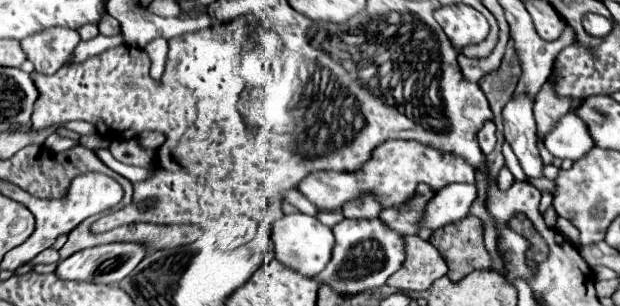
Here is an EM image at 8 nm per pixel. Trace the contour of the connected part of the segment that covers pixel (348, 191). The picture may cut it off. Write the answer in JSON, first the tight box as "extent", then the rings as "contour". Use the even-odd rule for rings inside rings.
{"extent":[298,141,474,211],"contour":[[[386,141],[374,149],[372,159],[360,169],[360,173],[316,171],[300,181],[298,191],[326,211],[342,209],[344,203],[356,201],[364,195],[372,195],[384,209],[388,209],[402,207],[414,199],[416,185],[420,181],[432,191],[440,191],[450,183],[474,183],[474,169],[462,157],[440,153],[438,149],[420,145],[418,141]]]}

